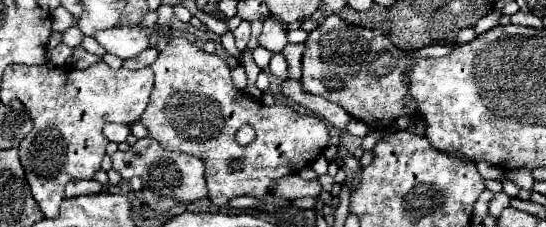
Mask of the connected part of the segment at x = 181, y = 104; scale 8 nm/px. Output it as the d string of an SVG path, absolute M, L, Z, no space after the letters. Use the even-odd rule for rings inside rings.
M173 36L167 42L167 48L163 52L159 52L159 56L151 64L151 68L155 72L155 86L149 96L147 110L143 112L139 122L147 128L149 136L155 138L165 150L189 152L203 160L209 198L215 206L223 206L223 204L227 204L229 198L235 198L235 196L255 196L255 198L267 196L271 184L277 178L283 178L287 174L297 174L301 168L311 166L311 162L329 144L329 132L321 118L299 114L291 106L285 106L285 104L265 106L265 104L249 98L245 92L237 90L231 84L229 66L221 56L207 54L195 42L187 40L185 36ZM245 124L249 124L255 130L255 140L247 146L241 146L235 136L237 136L237 130ZM235 158L243 160L243 168L233 170L229 166L229 162Z

